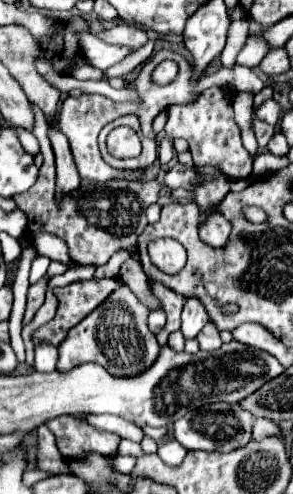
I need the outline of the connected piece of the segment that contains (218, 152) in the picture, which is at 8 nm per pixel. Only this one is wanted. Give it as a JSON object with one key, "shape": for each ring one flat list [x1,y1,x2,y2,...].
{"shape":[[220,87,206,89,194,103,190,105,172,105,166,109,166,135,176,139,188,139,192,157,196,165,218,165,232,179,246,179,252,173,252,155,244,149,240,141,240,127,234,121,232,103,224,99,224,91]]}

